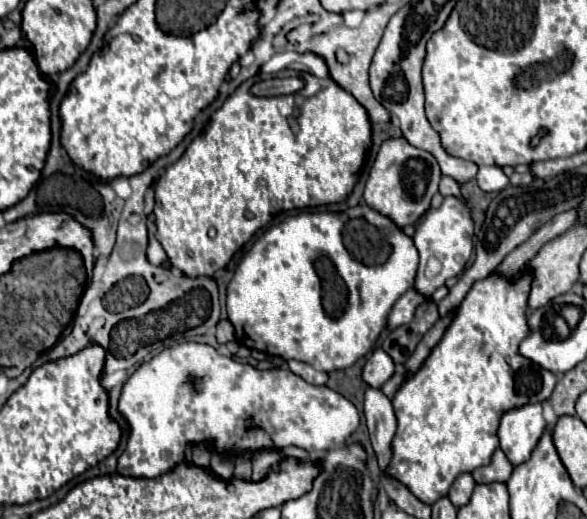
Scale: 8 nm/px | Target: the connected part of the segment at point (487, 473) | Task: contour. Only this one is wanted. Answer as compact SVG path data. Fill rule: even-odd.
M498 449L490 461L488 467L478 467L472 477L476 483L482 485L490 485L490 483L506 483L512 475L512 465L508 463L506 455Z

